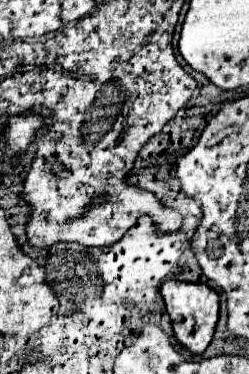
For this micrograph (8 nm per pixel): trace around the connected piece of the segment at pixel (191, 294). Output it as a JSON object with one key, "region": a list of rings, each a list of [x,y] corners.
{"region":[[[178,280],[164,282],[160,286],[160,294],[166,302],[166,310],[172,320],[174,338],[192,354],[202,354],[208,348],[218,322],[218,294],[210,290],[206,284],[192,284]]]}

